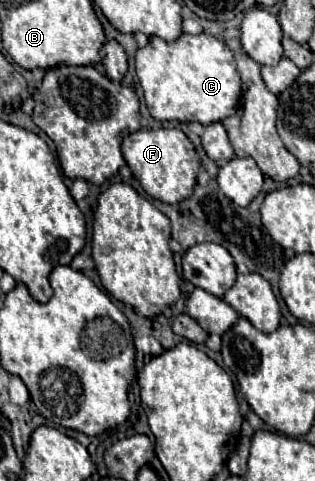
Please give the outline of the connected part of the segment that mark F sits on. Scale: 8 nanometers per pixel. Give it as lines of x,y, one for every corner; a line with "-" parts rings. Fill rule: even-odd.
159,128
159,130
137,130
123,138
121,142
123,158
127,160
133,176
141,182
143,190
165,204
177,204
191,196
191,190
197,180
199,158
191,140
177,128

